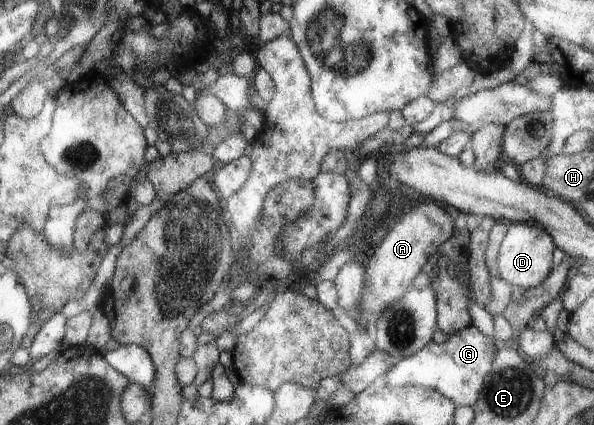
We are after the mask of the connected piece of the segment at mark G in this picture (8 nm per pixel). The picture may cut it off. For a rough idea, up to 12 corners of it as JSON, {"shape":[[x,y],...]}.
{"shape":[[473,325],[383,374],[471,407],[498,345]]}

